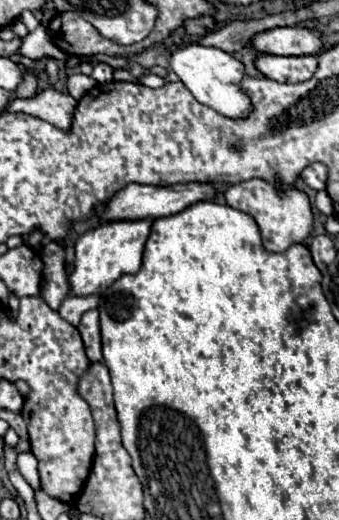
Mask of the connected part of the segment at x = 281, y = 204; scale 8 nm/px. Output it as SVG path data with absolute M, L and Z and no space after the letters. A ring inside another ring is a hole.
M249 179L237 185L231 185L229 189L225 189L223 193L225 201L229 207L243 211L247 215L251 215L261 231L261 239L263 239L263 247L271 253L283 253L287 251L291 245L297 243L305 243L311 225L313 225L313 215L311 215L311 205L305 193L297 191L297 189L289 189L283 195L279 195L279 191L275 189L275 185L271 185L269 181L263 179Z

